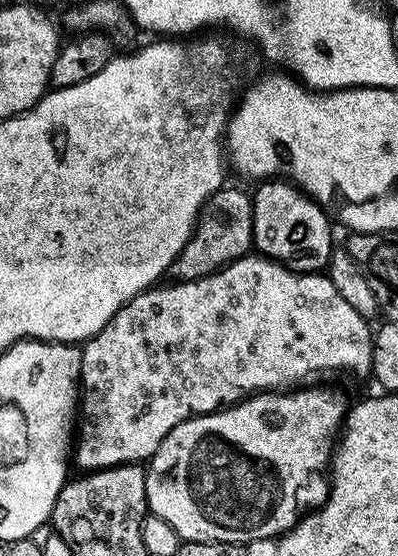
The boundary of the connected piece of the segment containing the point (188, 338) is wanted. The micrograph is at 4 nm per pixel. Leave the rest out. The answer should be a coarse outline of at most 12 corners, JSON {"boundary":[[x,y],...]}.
{"boundary":[[247,255],[81,346],[79,470],[190,417],[371,372],[321,272]]}

